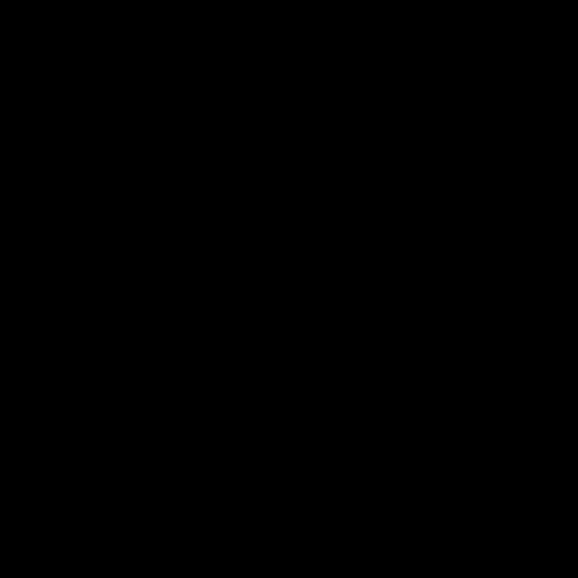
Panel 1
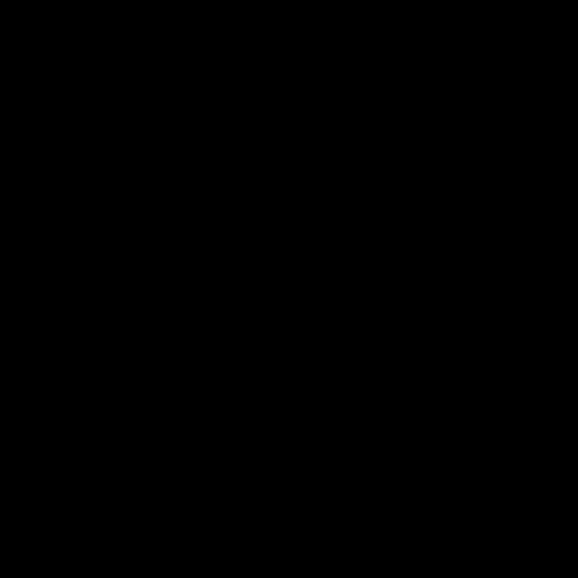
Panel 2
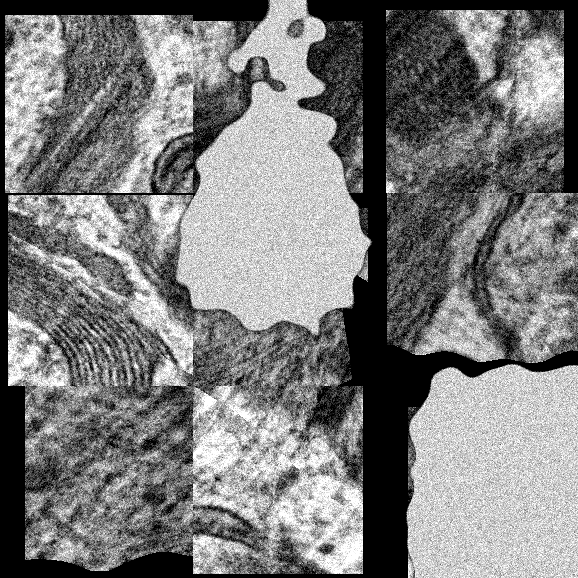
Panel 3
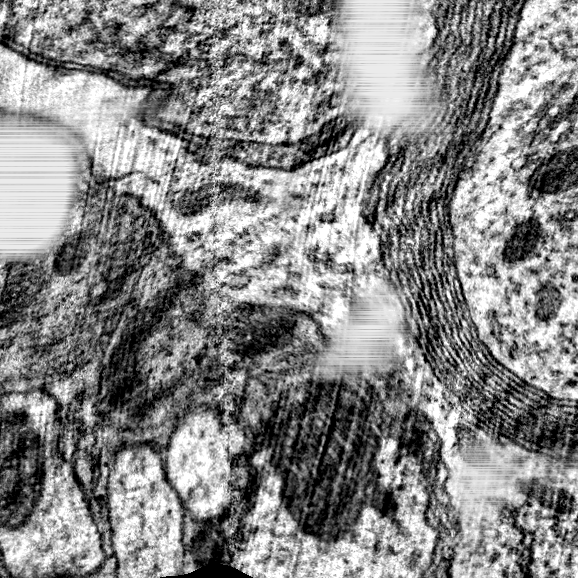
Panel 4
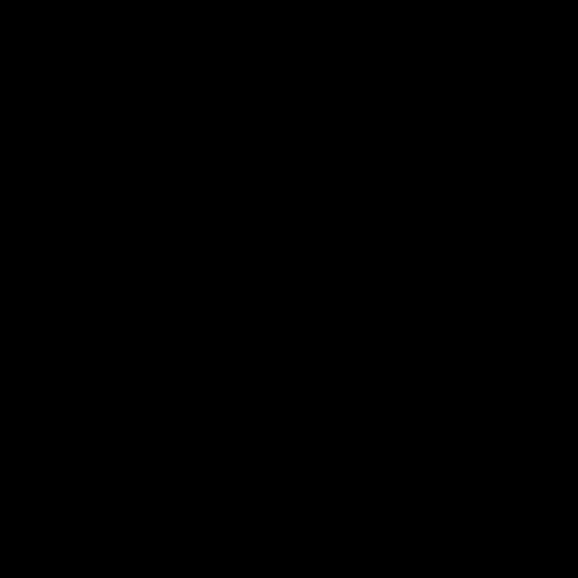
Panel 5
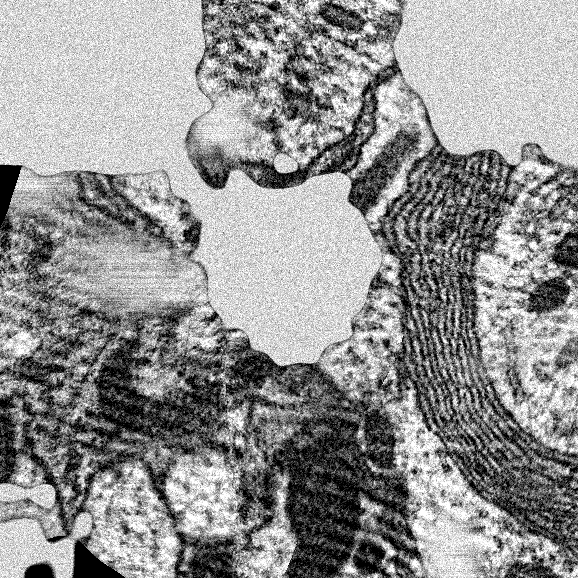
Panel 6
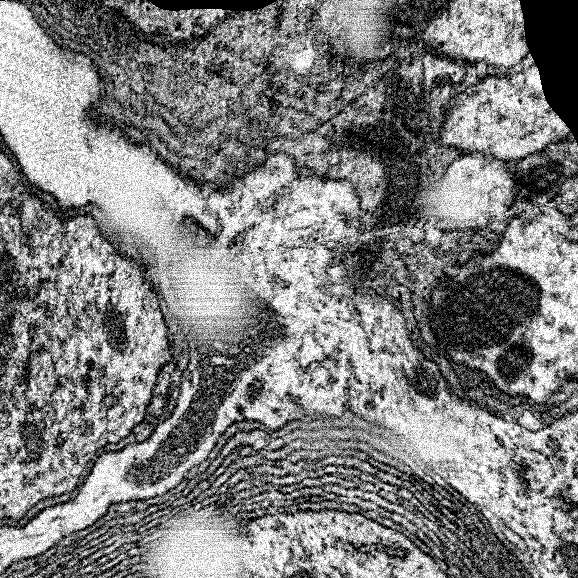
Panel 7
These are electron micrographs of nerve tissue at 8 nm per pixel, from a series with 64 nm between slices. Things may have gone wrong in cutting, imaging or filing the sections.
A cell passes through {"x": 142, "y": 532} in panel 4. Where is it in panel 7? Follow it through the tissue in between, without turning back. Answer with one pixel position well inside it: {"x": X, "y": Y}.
{"x": 506, "y": 117}

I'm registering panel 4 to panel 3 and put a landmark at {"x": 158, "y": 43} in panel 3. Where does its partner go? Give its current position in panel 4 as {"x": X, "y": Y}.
{"x": 357, "y": 255}

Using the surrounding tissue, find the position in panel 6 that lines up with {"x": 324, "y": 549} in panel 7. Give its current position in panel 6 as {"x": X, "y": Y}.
{"x": 515, "y": 319}

